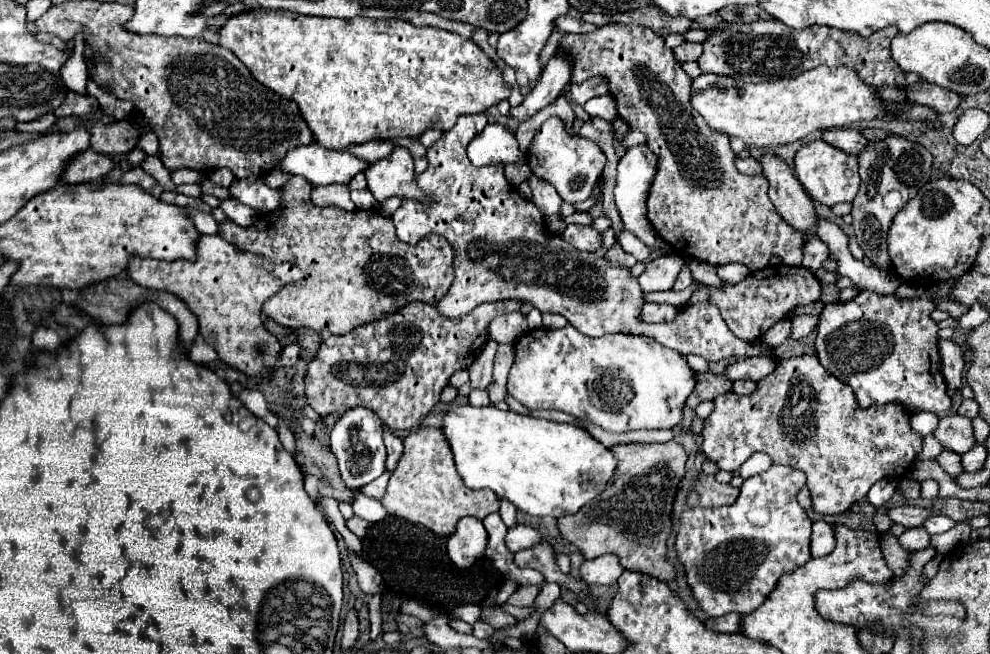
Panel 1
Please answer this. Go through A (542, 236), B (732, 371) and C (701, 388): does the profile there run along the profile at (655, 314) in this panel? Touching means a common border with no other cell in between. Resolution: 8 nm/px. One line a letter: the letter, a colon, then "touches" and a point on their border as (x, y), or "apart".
A: touches (652, 323)
B: apart
C: apart

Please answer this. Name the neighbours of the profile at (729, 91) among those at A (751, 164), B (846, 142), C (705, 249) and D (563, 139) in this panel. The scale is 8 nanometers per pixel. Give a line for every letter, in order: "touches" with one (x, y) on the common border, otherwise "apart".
A: touches (743, 158)
B: touches (839, 127)
C: touches (702, 116)
D: apart

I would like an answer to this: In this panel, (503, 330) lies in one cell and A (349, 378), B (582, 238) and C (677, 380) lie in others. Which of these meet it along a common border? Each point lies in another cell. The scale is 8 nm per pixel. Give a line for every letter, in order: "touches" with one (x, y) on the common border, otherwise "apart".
A: touches (496, 317)
B: apart
C: touches (521, 336)

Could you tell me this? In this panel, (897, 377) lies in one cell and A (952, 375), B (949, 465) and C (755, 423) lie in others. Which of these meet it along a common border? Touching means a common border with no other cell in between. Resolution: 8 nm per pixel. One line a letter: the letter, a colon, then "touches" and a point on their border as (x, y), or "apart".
A: touches (941, 364)
B: apart
C: touches (853, 392)

